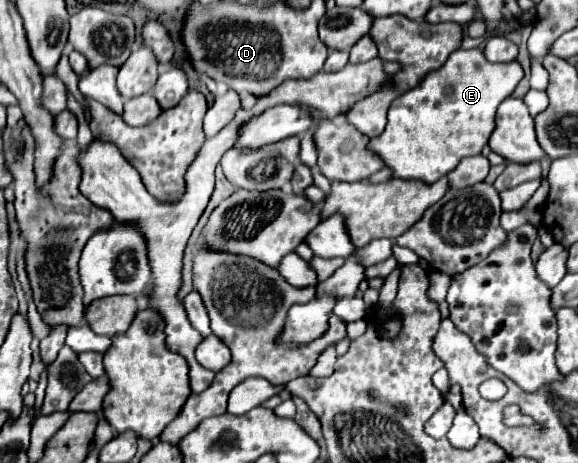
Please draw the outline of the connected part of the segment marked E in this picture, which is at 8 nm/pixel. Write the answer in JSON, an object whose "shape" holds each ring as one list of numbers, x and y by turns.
{"shape":[[459,49,441,69,429,73,417,89,393,101,389,123,379,137,369,141,369,149,391,169,393,179,433,185,449,175,463,157,481,153,493,131,499,103,513,93,523,75,525,71,517,61,491,63,481,49]]}

